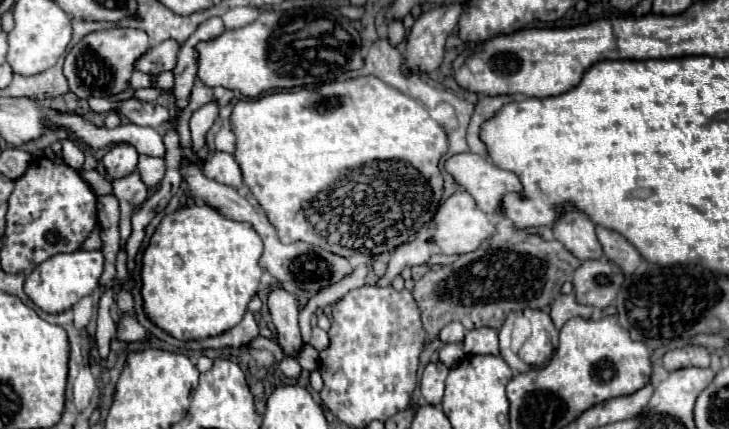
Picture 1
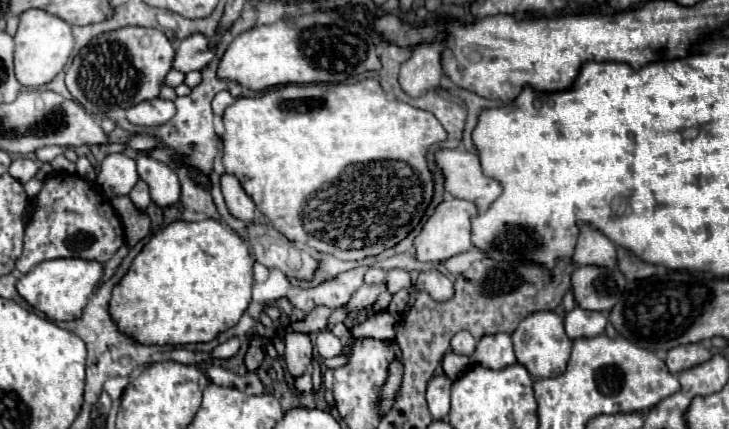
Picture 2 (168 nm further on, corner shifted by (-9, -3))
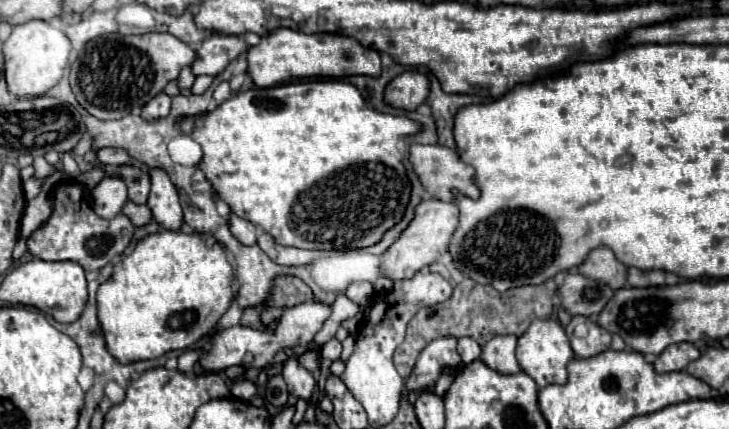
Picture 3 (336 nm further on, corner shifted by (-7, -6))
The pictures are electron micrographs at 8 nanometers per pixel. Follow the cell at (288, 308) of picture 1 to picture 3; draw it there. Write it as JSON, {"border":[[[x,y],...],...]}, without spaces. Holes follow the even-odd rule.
{"border":[[[290,356],[286,362],[284,362],[284,368],[282,368],[282,376],[288,384],[288,392],[294,394],[296,398],[310,398],[312,396],[312,390],[314,390],[314,378],[312,374],[300,364],[298,356]]]}

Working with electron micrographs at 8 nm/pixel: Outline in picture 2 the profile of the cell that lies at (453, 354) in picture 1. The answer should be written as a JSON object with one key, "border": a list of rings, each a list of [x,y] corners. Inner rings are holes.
{"border":[[[446,353],[444,359],[442,359],[442,369],[444,369],[444,375],[448,379],[458,379],[460,375],[464,375],[470,367],[470,359],[464,357],[464,355],[456,355],[456,353]]]}

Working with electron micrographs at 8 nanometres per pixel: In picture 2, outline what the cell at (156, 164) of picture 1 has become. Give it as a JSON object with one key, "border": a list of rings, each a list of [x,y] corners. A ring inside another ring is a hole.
{"border":[[[136,155],[136,169],[142,181],[150,187],[150,197],[158,207],[170,207],[178,203],[180,199],[180,181],[176,171],[162,163],[156,161],[148,155]]]}

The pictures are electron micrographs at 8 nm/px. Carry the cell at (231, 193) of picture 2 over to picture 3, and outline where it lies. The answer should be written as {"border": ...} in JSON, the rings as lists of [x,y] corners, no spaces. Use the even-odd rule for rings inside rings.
{"border":[[[230,212],[228,224],[230,224],[232,234],[236,238],[240,238],[240,242],[244,242],[244,244],[256,244],[256,226],[252,222],[248,222],[248,220],[240,218],[240,216],[236,216],[234,212]]]}

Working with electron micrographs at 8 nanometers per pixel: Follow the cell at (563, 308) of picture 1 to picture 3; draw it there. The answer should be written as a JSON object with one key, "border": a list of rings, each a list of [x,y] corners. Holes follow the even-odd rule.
{"border":[[[572,316],[566,334],[576,358],[590,358],[592,354],[600,354],[600,350],[610,348],[610,332],[586,316]]]}

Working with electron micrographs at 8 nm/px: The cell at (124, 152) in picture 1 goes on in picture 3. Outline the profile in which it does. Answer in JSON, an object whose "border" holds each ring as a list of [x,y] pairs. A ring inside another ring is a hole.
{"border":[[[120,174],[104,176],[92,190],[92,208],[102,218],[114,218],[128,200],[128,186]]]}

